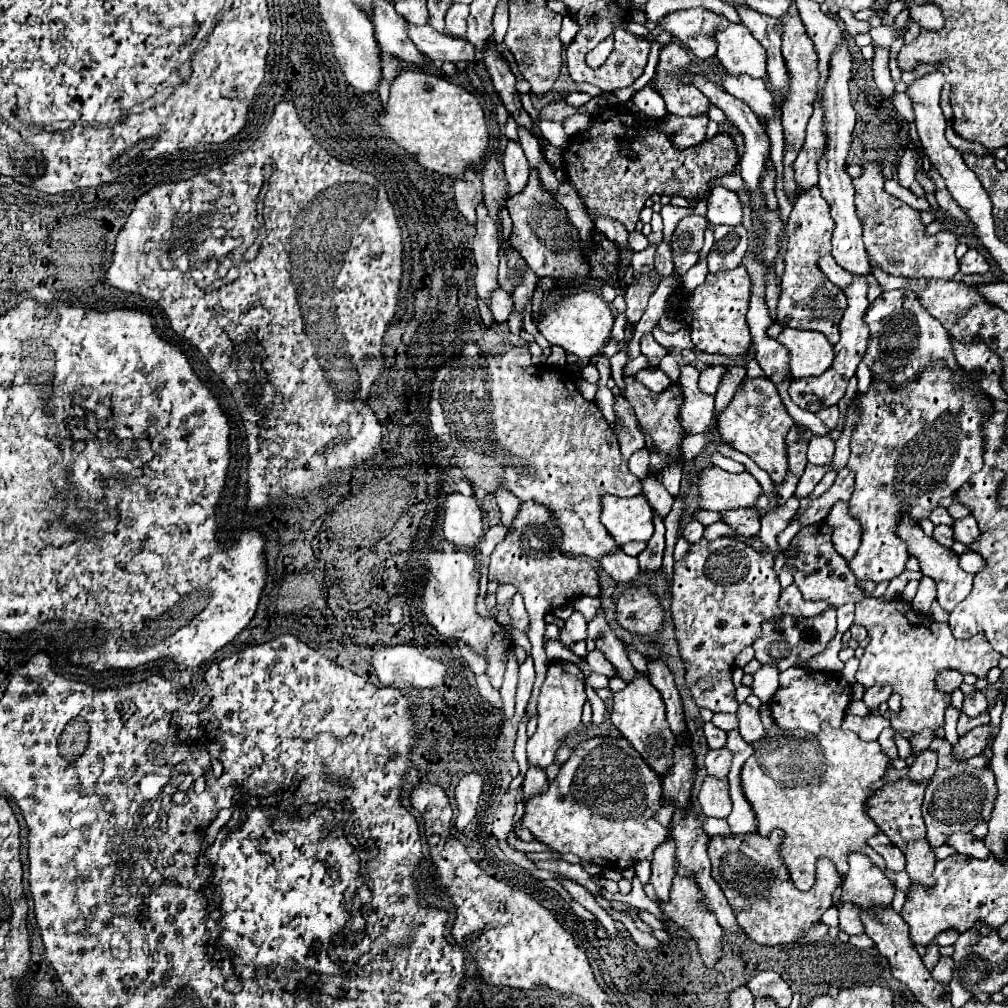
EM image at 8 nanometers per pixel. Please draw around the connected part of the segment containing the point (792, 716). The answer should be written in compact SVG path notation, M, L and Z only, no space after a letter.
M810 672L800 680L794 680L786 688L778 688L778 692L770 698L770 712L778 728L796 730L802 728L806 732L818 734L820 724L828 722L832 728L840 728L840 722L846 714L846 706L850 704L850 684L842 678L840 672Z

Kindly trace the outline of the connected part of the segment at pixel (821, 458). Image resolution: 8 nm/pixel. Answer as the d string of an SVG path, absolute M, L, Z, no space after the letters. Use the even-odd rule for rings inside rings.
M830 432L824 436L812 436L812 440L808 444L808 462L810 464L824 466L832 460L832 454L834 454L834 440L832 440Z

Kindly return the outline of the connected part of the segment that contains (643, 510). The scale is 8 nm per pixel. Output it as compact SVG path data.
M606 494L602 498L600 520L614 536L618 546L632 540L648 542L654 534L654 512L642 494L632 498L618 498Z

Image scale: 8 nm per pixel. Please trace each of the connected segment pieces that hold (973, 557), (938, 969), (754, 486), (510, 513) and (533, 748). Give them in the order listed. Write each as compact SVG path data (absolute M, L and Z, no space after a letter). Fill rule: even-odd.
M966 552L960 556L962 570L966 570L970 574L976 574L978 570L982 570L984 564L986 564L986 560L982 560L982 556L978 556L978 552Z
M940 956L938 964L934 966L932 970L932 976L940 982L950 982L950 976L952 976L952 958L948 956Z
M712 466L702 472L698 492L700 508L726 512L726 508L754 508L754 500L762 494L762 486L748 472L730 474Z
M498 484L496 492L494 492L494 498L498 502L498 508L502 512L502 524L508 528L512 518L516 516L516 510L520 506L520 500L508 490L508 488L502 488L502 484Z
M566 660L550 662L546 680L544 680L544 684L540 688L540 696L538 696L538 730L527 742L529 766L547 768L554 762L558 748L564 744L564 740L570 736L570 732L580 728L584 702L586 702L586 694L584 694L582 670L578 670L578 666L574 662L566 662Z

